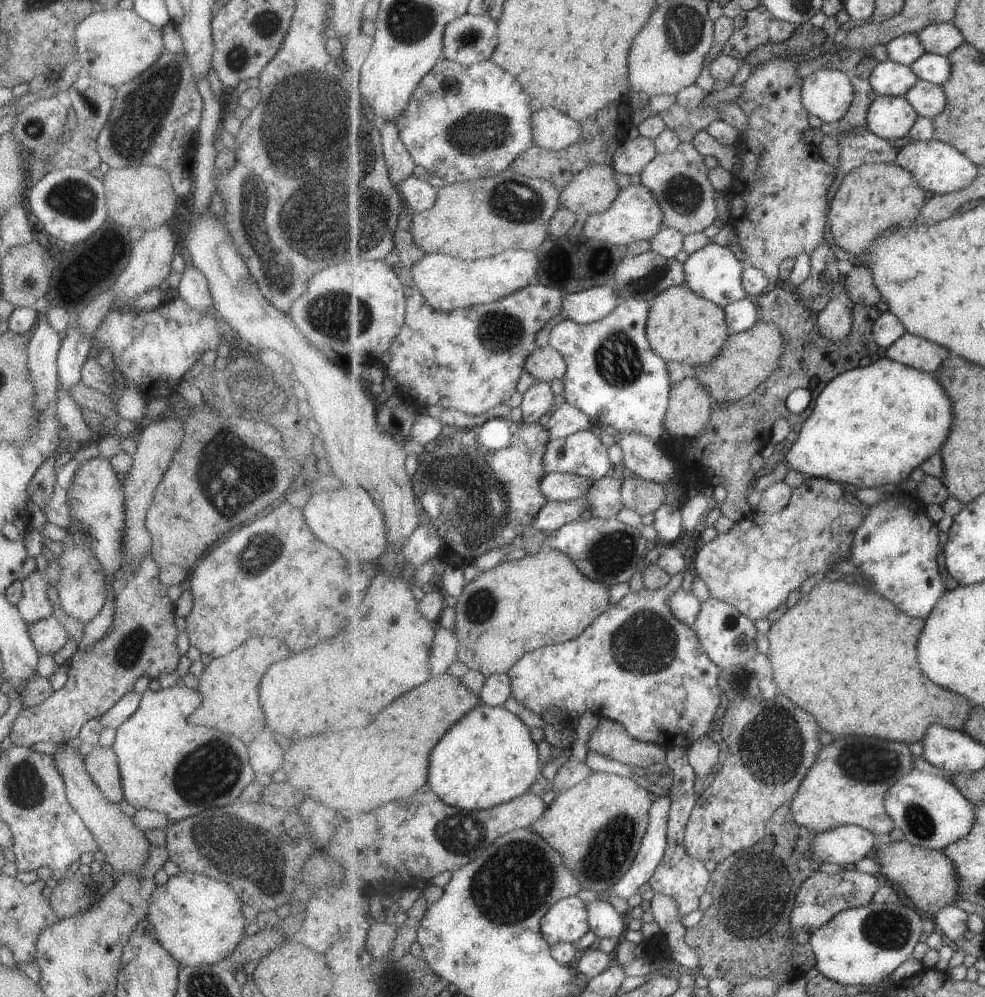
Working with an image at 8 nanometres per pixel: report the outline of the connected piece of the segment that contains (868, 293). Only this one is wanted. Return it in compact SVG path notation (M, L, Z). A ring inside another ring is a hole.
M854 266L842 280L842 285L855 305L863 303L875 306L883 300L881 290L875 286L873 272L867 267Z

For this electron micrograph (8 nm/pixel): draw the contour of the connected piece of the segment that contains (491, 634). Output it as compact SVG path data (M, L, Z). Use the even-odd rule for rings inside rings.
M543 548L539 554L527 555L516 560L506 561L498 563L494 567L487 569L486 571L479 573L474 579L469 579L465 585L463 594L459 596L456 602L455 608L455 630L456 636L460 642L458 660L467 665L471 670L477 670L484 675L496 675L497 673L507 674L517 662L529 652L549 646L551 644L563 644L563 642L569 642L575 638L579 638L585 630L589 628L604 612L607 612L612 606L609 603L609 587L603 582L597 582L597 580L591 580L587 578L572 558L569 558L568 554L561 552L557 549Z

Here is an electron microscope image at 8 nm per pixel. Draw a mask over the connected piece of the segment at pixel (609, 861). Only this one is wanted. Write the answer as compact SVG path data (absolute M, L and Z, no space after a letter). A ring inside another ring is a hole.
M597 771L573 788L557 794L549 808L546 808L545 814L531 829L541 834L565 858L565 866L569 866L569 870L577 874L584 890L590 890L595 895L606 894L610 893L611 888L631 870L649 828L652 803L650 790L644 782L636 782L635 778L623 775Z

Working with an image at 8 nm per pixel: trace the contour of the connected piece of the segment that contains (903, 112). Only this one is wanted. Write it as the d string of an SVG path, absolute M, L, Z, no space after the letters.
M878 95L869 107L868 128L884 139L908 136L919 114L906 96Z

